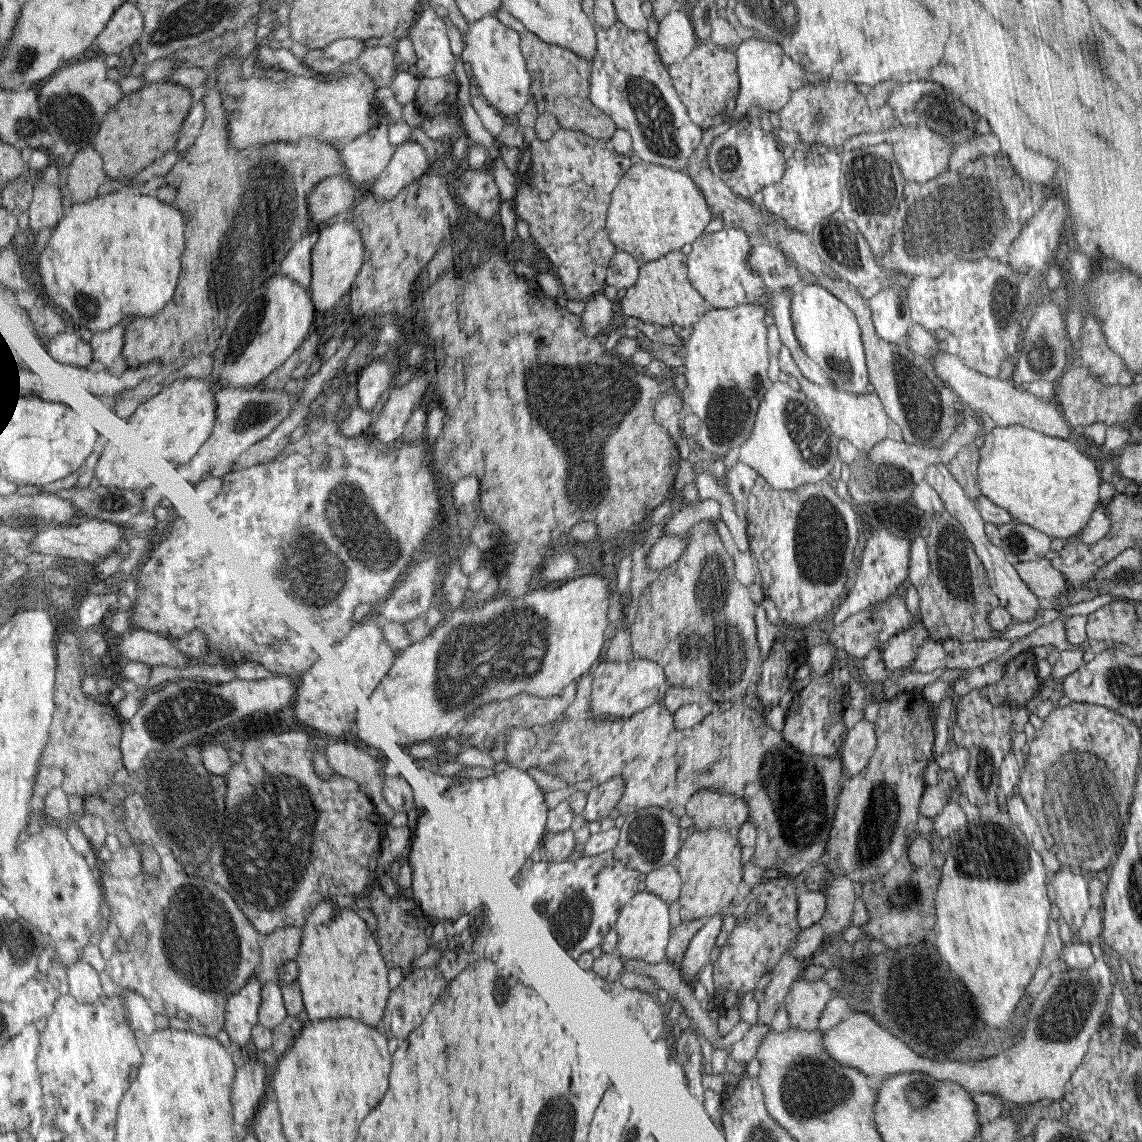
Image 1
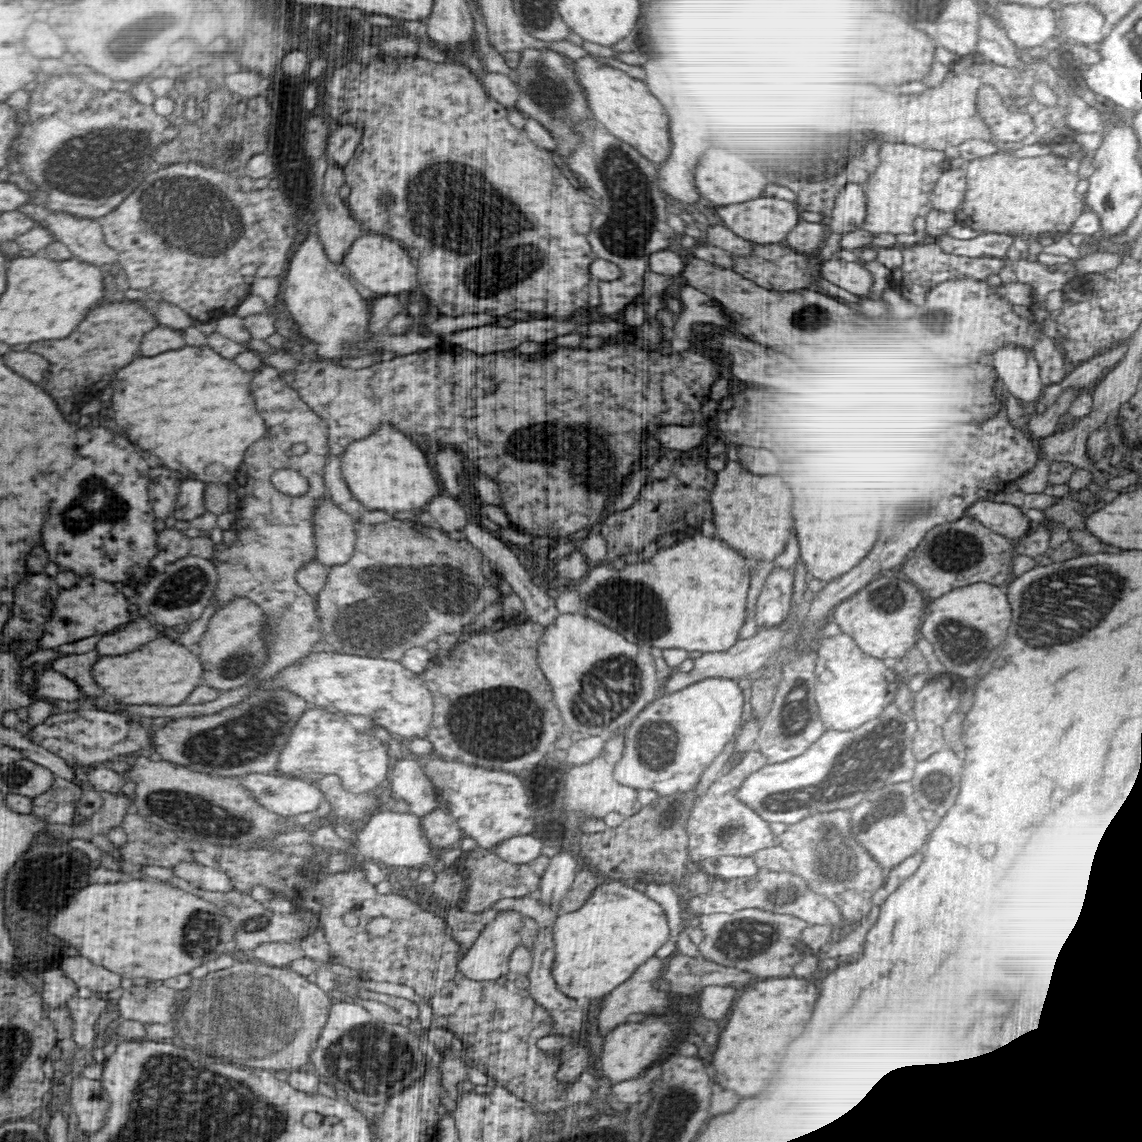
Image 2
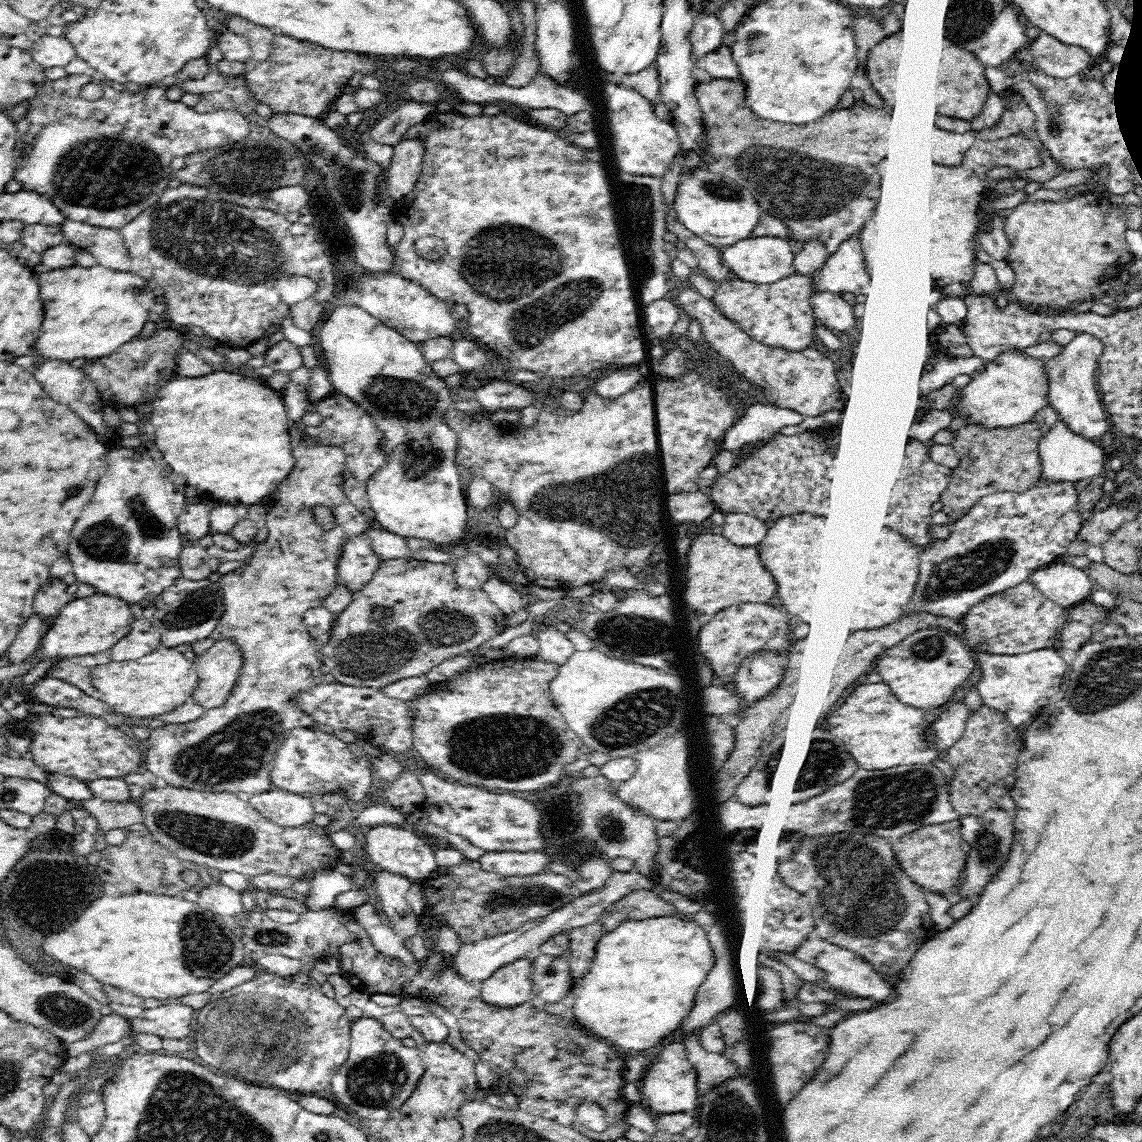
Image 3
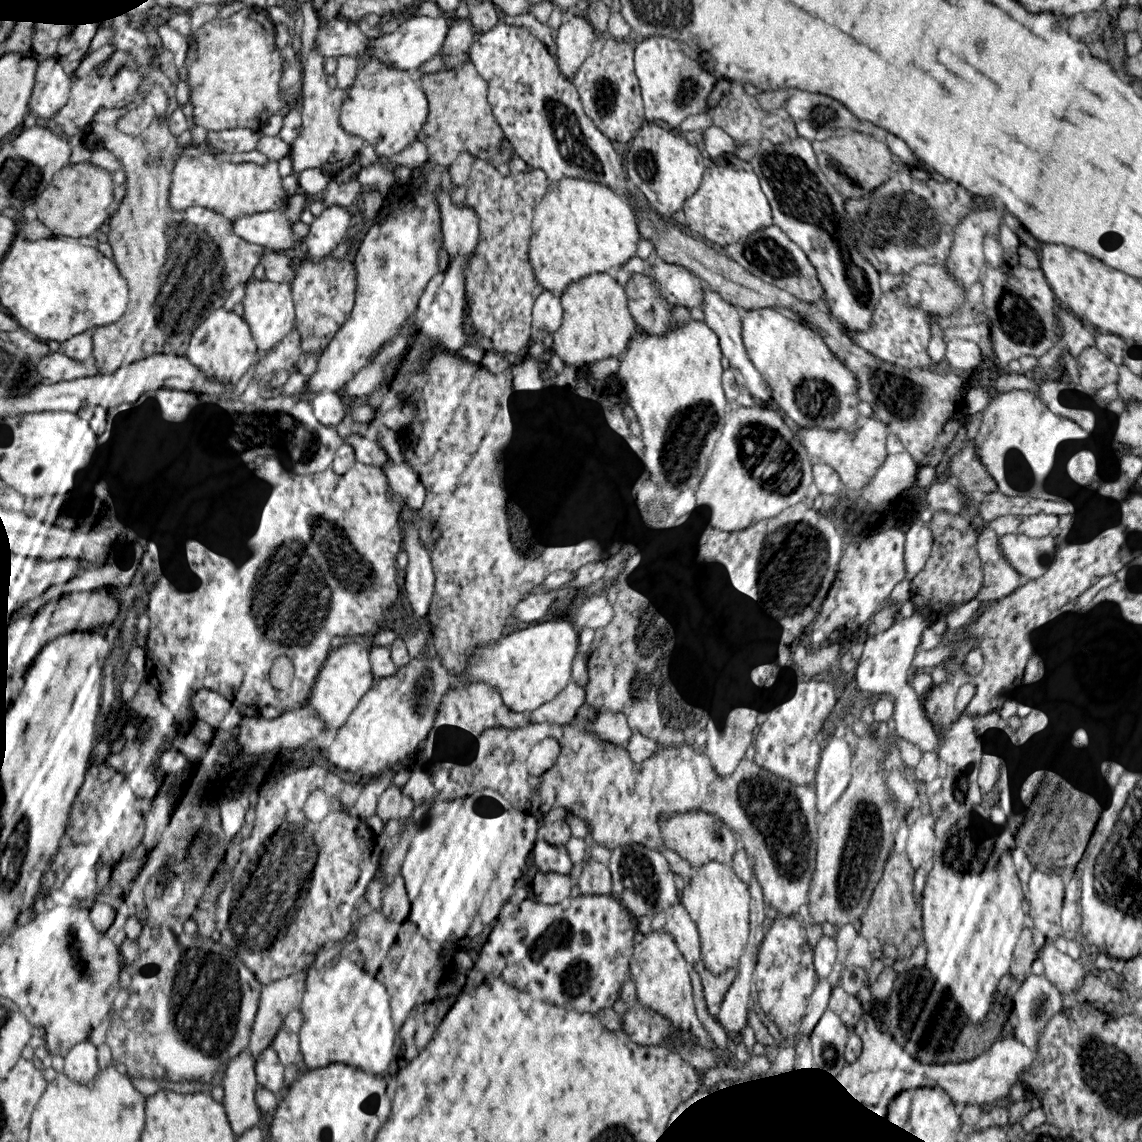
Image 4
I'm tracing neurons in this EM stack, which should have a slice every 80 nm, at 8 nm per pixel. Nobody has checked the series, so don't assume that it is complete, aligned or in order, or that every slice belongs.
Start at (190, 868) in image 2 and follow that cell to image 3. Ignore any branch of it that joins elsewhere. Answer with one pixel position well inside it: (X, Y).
(222, 900)

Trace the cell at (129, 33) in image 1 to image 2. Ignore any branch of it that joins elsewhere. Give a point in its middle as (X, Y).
(1029, 28)

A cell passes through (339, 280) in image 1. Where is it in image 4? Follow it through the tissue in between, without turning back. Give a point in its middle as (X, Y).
(270, 308)

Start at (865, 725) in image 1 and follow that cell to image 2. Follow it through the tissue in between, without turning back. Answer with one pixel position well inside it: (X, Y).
(285, 796)

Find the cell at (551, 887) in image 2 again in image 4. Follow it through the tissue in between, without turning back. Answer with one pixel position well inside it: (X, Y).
(942, 495)

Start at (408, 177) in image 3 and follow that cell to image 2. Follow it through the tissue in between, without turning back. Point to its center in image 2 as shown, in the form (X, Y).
(342, 144)

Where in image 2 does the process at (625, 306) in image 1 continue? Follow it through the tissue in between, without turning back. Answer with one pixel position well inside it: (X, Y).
(758, 515)

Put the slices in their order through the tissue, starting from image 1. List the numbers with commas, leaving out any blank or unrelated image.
1, 3, 4, 2

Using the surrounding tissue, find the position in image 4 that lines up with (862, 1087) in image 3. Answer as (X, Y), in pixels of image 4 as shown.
(1096, 222)

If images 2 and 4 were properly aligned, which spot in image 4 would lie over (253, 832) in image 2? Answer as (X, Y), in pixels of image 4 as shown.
(872, 804)

